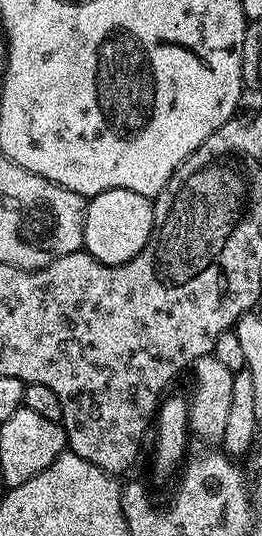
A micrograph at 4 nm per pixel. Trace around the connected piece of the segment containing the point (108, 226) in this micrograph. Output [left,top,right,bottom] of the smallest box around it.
[83,190,153,266]

